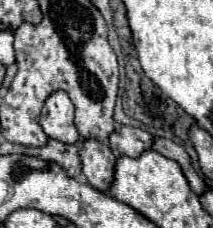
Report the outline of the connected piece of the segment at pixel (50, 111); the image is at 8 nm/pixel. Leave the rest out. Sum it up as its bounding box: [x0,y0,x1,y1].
[41,91,79,143]

